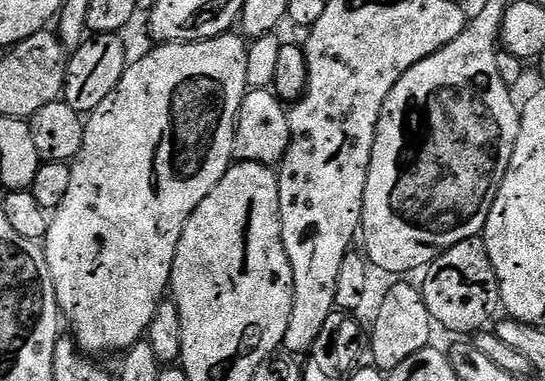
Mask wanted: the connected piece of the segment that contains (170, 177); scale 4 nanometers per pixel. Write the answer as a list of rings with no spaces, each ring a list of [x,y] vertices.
[[[226,33],[214,39],[204,39],[198,43],[163,43],[154,46],[154,48],[154,51],[147,52],[142,59],[137,59],[134,63],[132,60],[132,62],[126,66],[123,77],[119,81],[119,85],[115,85],[115,89],[111,89],[111,93],[107,93],[107,97],[103,97],[103,101],[99,101],[99,105],[94,111],[88,112],[87,118],[85,119],[85,132],[83,133],[83,149],[79,149],[79,153],[71,164],[71,185],[67,188],[67,197],[63,197],[63,205],[59,205],[56,211],[52,212],[49,228],[43,240],[47,269],[51,273],[53,284],[55,285],[57,309],[61,312],[67,327],[73,330],[70,332],[72,338],[76,339],[77,346],[90,357],[102,357],[101,355],[109,355],[112,351],[124,353],[146,338],[151,321],[155,317],[155,309],[159,306],[161,300],[166,298],[167,292],[170,290],[169,278],[173,272],[173,262],[175,261],[177,246],[179,245],[179,237],[183,237],[183,225],[187,225],[191,213],[195,213],[195,209],[199,209],[199,201],[203,201],[203,197],[207,197],[207,193],[211,193],[211,189],[215,189],[215,185],[219,185],[219,181],[229,172],[230,166],[234,162],[233,142],[235,141],[235,129],[237,128],[237,114],[241,108],[241,102],[243,101],[246,90],[249,87],[249,82],[247,81],[247,57],[249,56],[249,52],[247,50],[246,40],[242,38],[240,34]]]

